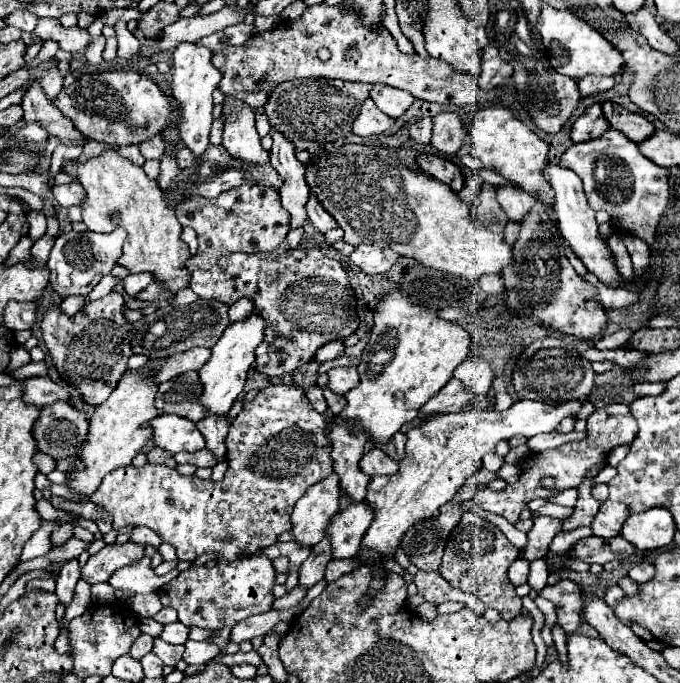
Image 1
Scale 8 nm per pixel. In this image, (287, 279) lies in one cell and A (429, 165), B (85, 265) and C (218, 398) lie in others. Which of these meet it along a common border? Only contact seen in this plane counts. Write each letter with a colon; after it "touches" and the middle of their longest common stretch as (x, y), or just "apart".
A: apart
B: apart
C: touches (262, 338)

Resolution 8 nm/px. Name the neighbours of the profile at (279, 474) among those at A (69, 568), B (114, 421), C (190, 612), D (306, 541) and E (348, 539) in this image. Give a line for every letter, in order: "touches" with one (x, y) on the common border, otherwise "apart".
A: apart
B: touches (105, 475)
C: touches (228, 561)
D: touches (302, 495)
E: apart

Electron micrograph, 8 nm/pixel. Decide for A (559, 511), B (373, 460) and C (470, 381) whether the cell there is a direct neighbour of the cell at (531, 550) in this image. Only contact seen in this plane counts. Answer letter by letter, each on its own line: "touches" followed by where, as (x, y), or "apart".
A: touches (549, 516)
B: apart
C: apart

